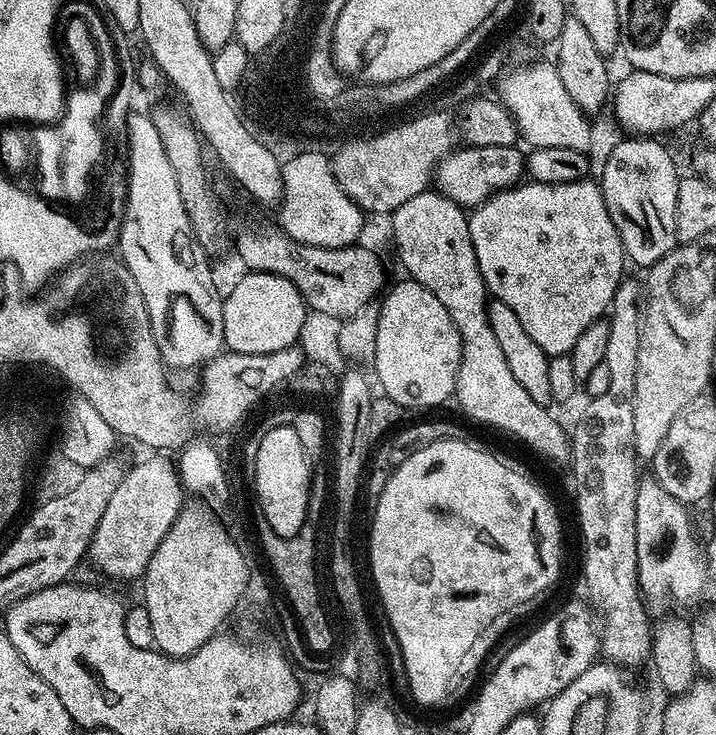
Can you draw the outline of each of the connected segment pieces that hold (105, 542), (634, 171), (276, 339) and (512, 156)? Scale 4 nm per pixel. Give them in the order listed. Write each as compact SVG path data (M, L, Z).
M148 454L141 464L132 464L127 469L125 477L118 485L118 490L111 495L106 510L102 513L101 521L98 522L97 530L93 534L90 549L90 560L97 564L104 572L109 572L116 580L132 580L143 577L148 568L150 558L154 550L158 550L158 542L166 538L170 526L176 521L176 515L181 508L185 507L186 489L180 483L180 473L173 457L168 454Z
M624 138L608 152L604 160L604 173L598 176L598 183L606 206L610 210L610 218L614 218L614 226L622 238L625 257L632 260L641 270L652 267L654 262L666 258L670 250L676 247L676 223L674 214L678 214L678 186L681 173L676 172L676 164L672 156L656 138Z
M269 272L243 273L244 280L226 292L226 348L229 352L274 352L293 347L310 311L289 280Z
M478 146L477 148L461 147L454 150L436 168L435 187L446 198L459 204L465 210L485 204L494 192L515 188L526 176L526 156L516 146Z

